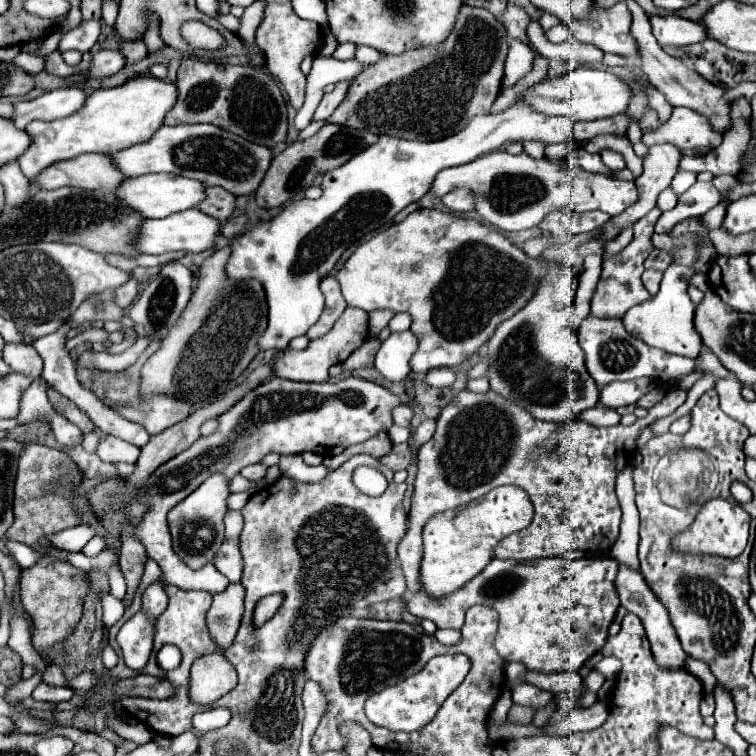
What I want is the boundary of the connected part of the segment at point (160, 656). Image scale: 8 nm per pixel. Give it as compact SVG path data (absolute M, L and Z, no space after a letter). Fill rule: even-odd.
M164 645L158 653L156 653L156 661L160 665L160 669L176 669L180 665L180 649L174 645Z

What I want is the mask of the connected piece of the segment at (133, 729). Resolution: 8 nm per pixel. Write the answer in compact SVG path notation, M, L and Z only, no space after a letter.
M112 719L110 725L124 739L130 739L130 741L136 741L136 743L144 743L144 741L150 741L152 739L150 729L146 725L142 725L142 723L138 723L138 725L126 725L120 719Z

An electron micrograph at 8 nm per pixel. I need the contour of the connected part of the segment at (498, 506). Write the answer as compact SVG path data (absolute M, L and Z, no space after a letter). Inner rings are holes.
M502 485L488 495L432 517L424 527L424 559L420 567L420 587L434 599L458 591L476 577L492 559L496 543L510 533L516 533L532 521L532 501L526 491L514 485Z

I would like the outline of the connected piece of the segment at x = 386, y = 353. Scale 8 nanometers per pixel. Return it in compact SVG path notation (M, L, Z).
M410 331L392 333L386 341L382 341L374 365L388 381L402 381L410 373L408 361L414 351L416 337Z

